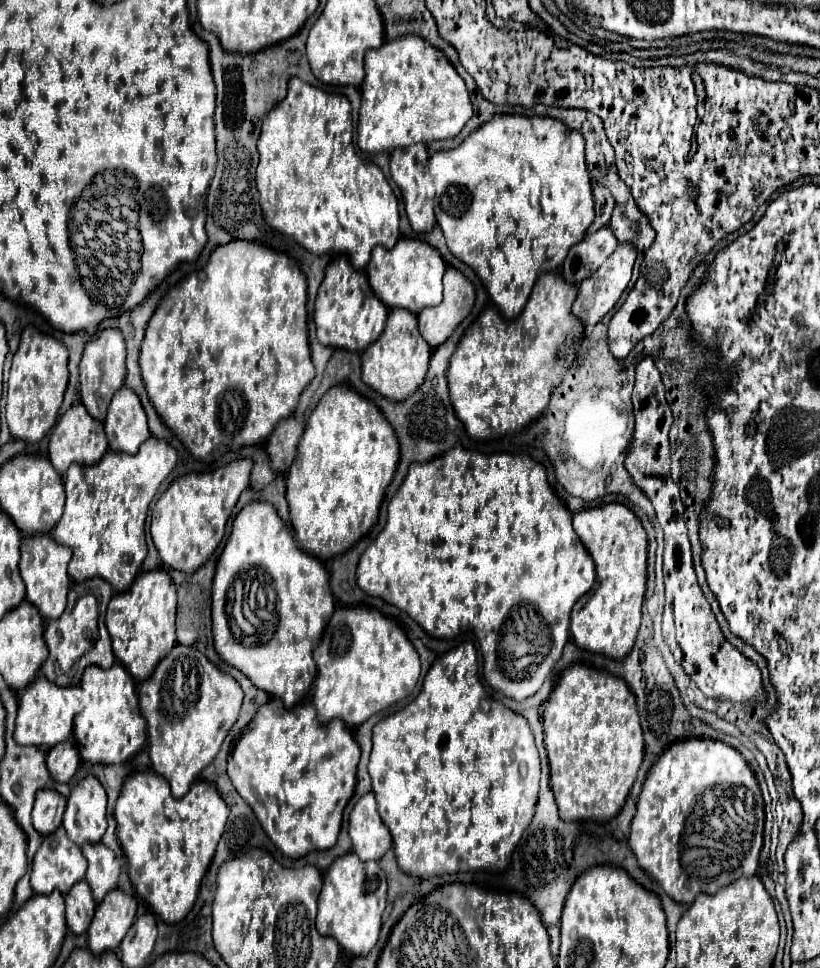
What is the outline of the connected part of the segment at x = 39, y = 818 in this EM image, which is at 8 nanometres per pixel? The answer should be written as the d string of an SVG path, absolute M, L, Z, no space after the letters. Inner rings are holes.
M40 790L36 794L34 810L32 810L32 826L42 834L54 832L62 824L62 814L66 808L66 798L54 790Z

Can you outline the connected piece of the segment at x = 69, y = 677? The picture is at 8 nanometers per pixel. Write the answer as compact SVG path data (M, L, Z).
M88 582L72 584L68 592L68 606L64 614L56 620L50 620L46 624L44 632L50 656L46 658L42 666L42 674L56 686L76 686L80 682L78 666L74 666L86 652L92 650L96 638L98 638L98 598L94 596Z

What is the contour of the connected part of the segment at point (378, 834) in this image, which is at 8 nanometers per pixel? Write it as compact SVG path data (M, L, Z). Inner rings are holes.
M374 794L358 800L350 814L350 838L360 860L380 860L392 846L392 836L378 816Z

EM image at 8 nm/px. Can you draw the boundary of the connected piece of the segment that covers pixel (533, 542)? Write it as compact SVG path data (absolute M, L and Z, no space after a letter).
M462 446L452 448L444 456L432 458L428 462L414 462L410 466L406 480L402 482L396 496L388 504L386 526L382 528L382 532L376 536L376 540L362 554L360 564L358 564L358 574L356 574L356 582L360 584L360 588L366 594L378 596L384 602L404 610L412 620L416 620L434 638L454 638L454 636L458 636L458 628L468 630L468 626L470 626L480 642L486 682L494 690L502 692L508 698L514 698L514 700L524 700L524 698L536 694L538 688L544 684L544 680L550 676L550 672L556 666L556 662L560 660L562 648L570 636L572 606L576 604L576 600L580 596L584 596L592 588L594 578L596 578L594 560L588 554L588 550L584 548L584 544L580 542L580 538L576 536L576 532L572 530L572 514L554 496L554 492L546 480L544 468L524 452L485 454L464 450Z

